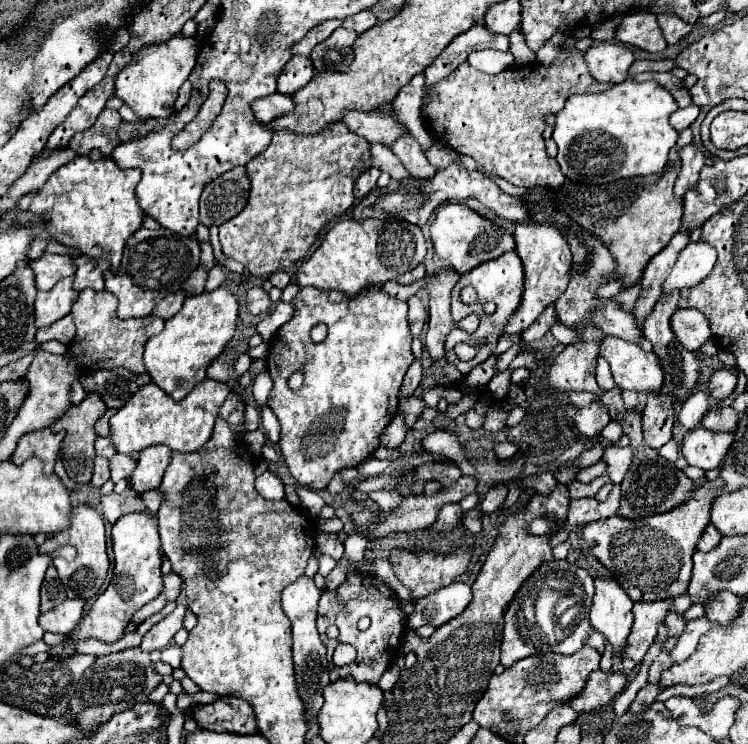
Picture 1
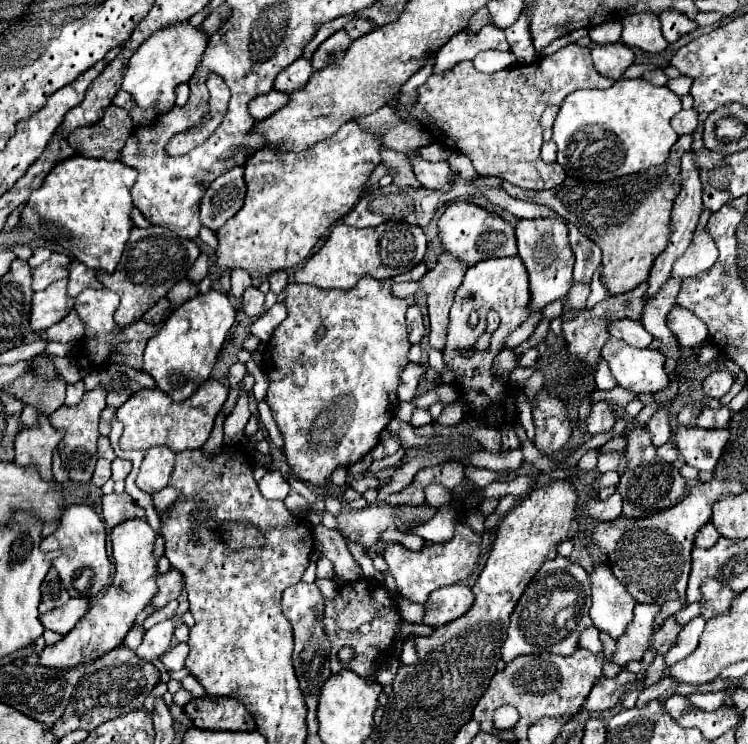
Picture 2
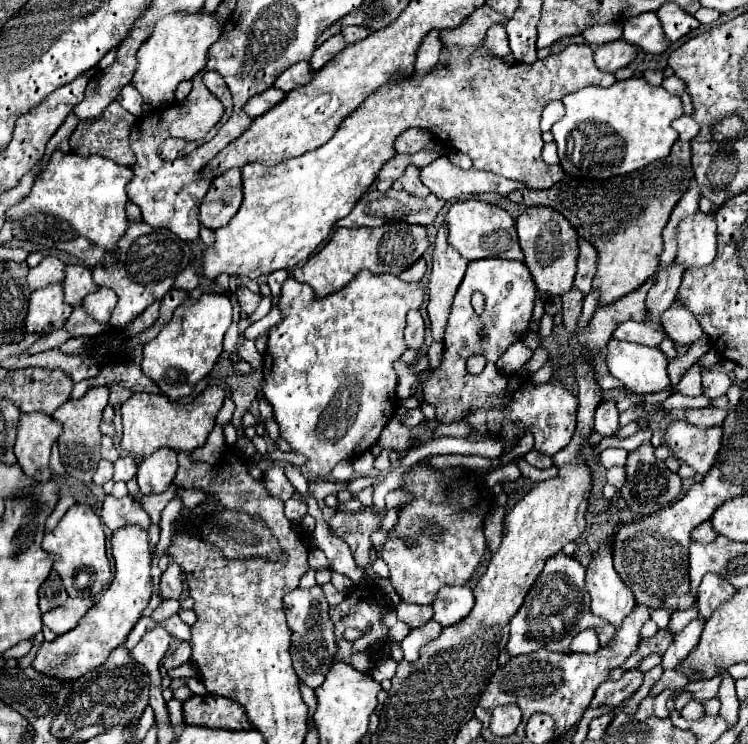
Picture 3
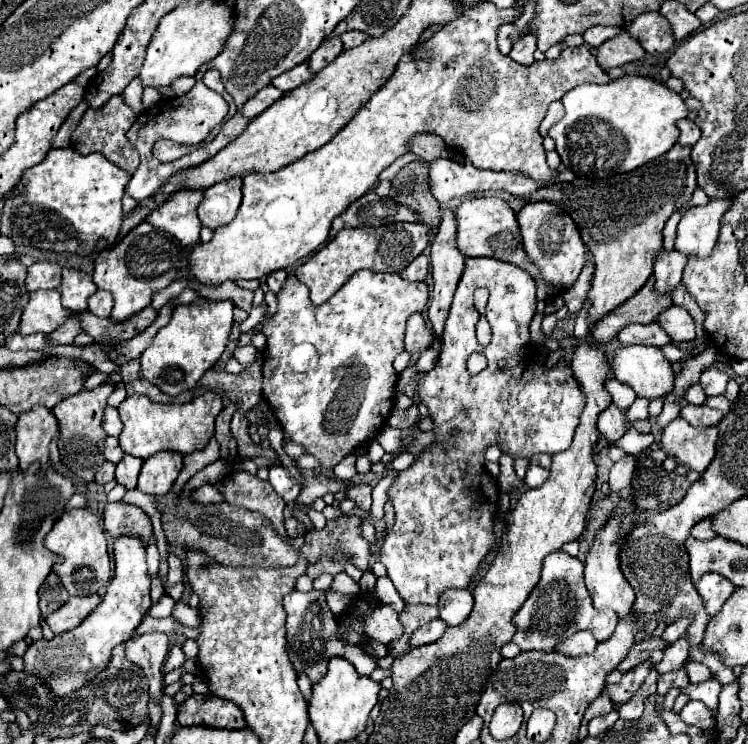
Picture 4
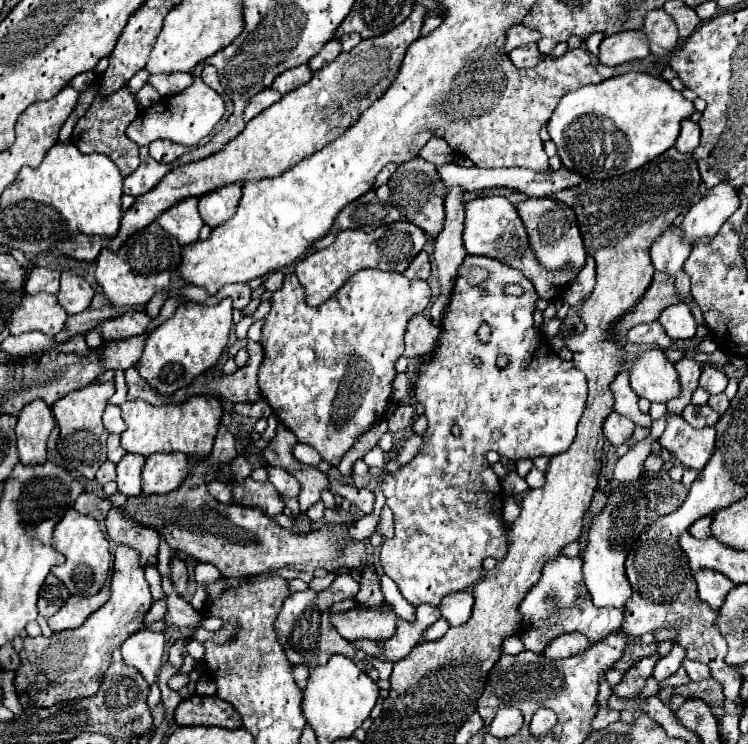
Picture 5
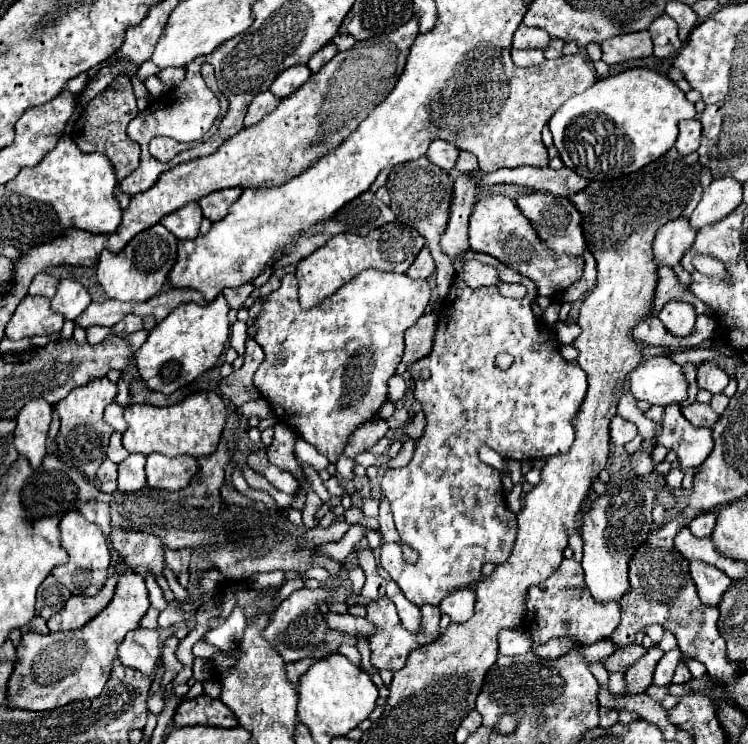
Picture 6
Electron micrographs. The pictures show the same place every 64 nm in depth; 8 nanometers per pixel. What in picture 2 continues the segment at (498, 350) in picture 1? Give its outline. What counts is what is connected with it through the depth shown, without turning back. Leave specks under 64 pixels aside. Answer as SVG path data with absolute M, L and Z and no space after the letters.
M541 311L532 312L522 325L510 333L504 348L514 348L530 338L541 318Z

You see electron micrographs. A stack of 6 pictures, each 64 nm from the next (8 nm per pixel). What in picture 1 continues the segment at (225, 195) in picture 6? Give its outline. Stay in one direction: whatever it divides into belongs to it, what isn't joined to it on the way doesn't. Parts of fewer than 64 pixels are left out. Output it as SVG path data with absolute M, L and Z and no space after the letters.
M236 166L206 184L200 196L200 222L204 226L220 226L238 216L248 204L250 188L246 166Z

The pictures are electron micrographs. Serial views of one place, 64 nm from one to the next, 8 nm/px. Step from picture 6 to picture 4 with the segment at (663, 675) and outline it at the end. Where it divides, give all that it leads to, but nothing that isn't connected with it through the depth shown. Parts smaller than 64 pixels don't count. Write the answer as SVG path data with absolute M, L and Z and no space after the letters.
M680 636L674 644L670 644L664 650L664 658L662 662L656 666L658 674L666 674L672 670L680 670L684 666L684 662L688 660L688 650L690 650L690 642L686 636Z

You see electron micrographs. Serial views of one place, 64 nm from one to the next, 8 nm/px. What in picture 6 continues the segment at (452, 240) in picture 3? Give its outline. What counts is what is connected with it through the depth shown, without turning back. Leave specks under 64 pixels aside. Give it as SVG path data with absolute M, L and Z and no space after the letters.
M486 196L474 204L470 216L470 228L468 228L468 242L470 242L470 250L490 254L498 258L502 264L530 278L536 284L540 296L554 298L582 276L584 260L572 256L564 256L556 260L552 252L548 252L548 248L540 244L534 228L522 216L518 206L506 196Z

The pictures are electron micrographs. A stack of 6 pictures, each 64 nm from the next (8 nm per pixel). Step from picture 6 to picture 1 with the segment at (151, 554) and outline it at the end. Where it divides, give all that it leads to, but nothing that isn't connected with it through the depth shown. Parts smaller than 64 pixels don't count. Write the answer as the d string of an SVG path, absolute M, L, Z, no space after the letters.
M126 488L122 494L112 492L108 496L102 496L102 512L104 512L104 518L108 522L112 522L112 524L120 516L124 516L124 514L144 512L144 510L146 510L146 506L142 504L140 496L134 490L130 490L130 488Z

